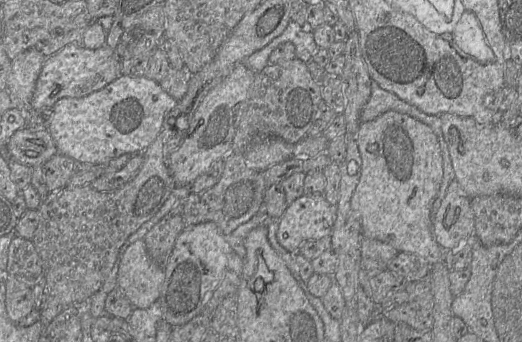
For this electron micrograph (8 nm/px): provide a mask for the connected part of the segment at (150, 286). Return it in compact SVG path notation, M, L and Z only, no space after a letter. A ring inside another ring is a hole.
M143 239L137 240L128 246L120 261L117 287L124 292L134 308L148 308L158 300L164 278L164 269L151 258Z

